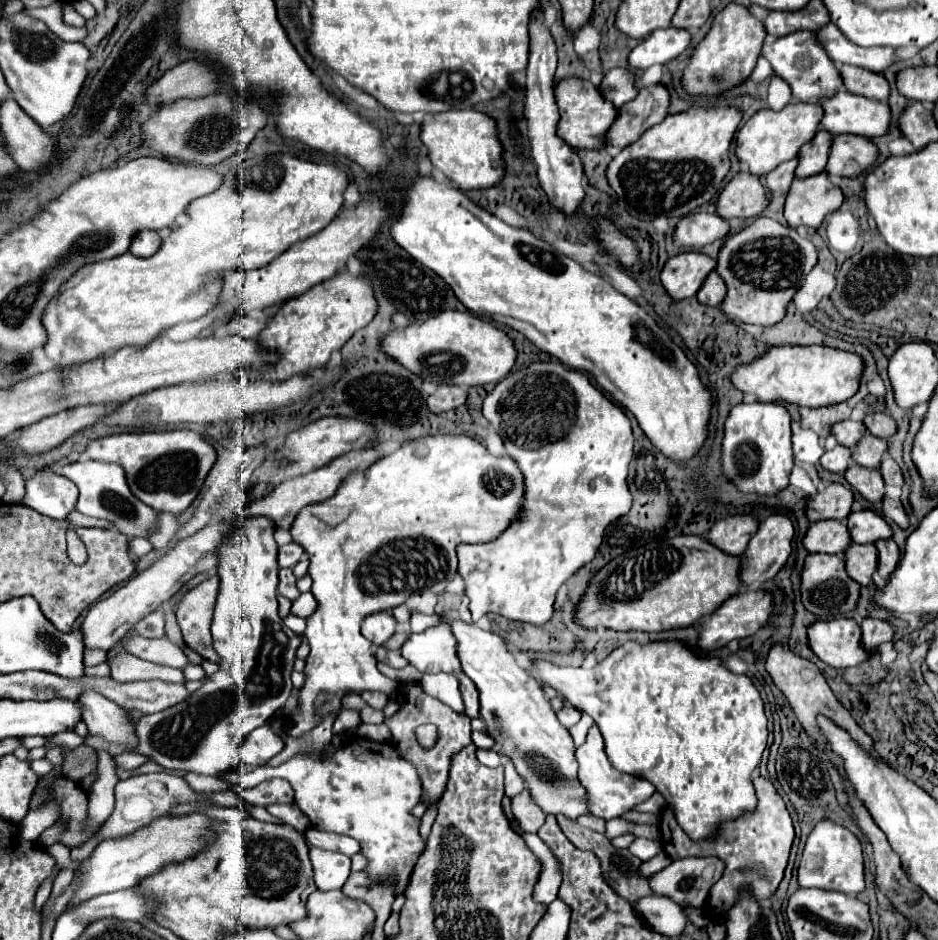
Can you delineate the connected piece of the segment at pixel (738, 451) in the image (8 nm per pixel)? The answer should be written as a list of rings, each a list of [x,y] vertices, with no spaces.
[[[741,402],[733,406],[725,420],[721,462],[725,478],[743,494],[775,496],[779,490],[787,488],[787,476],[793,468],[791,416],[787,408],[775,402]]]

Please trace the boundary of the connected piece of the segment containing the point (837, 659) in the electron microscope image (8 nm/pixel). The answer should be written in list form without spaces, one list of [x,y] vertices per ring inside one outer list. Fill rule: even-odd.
[[[853,618],[817,620],[807,628],[807,636],[815,656],[833,668],[857,666],[871,656],[861,646],[861,630]]]

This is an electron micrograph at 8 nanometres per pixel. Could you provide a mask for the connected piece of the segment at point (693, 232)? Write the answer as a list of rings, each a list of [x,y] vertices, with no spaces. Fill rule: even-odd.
[[[697,212],[687,214],[677,222],[673,232],[673,244],[677,248],[703,248],[719,238],[725,238],[727,234],[729,234],[727,220],[715,214]]]

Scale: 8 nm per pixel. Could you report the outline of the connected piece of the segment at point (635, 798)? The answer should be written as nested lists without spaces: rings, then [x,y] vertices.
[[[595,724],[589,728],[587,740],[577,748],[577,760],[579,760],[579,780],[589,794],[589,808],[595,816],[599,816],[603,820],[611,820],[611,818],[623,816],[625,812],[631,812],[637,804],[645,802],[655,792],[655,786],[651,782],[629,776],[629,774],[619,774],[611,766],[611,762],[607,760],[607,754],[605,754],[603,736]]]

